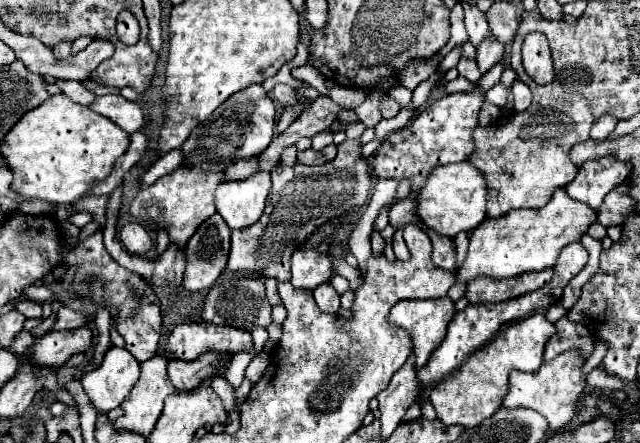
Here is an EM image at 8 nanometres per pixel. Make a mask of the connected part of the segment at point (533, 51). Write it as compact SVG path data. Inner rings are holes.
M528 34L522 46L522 64L526 73L540 85L554 79L554 67L548 41L544 34Z

